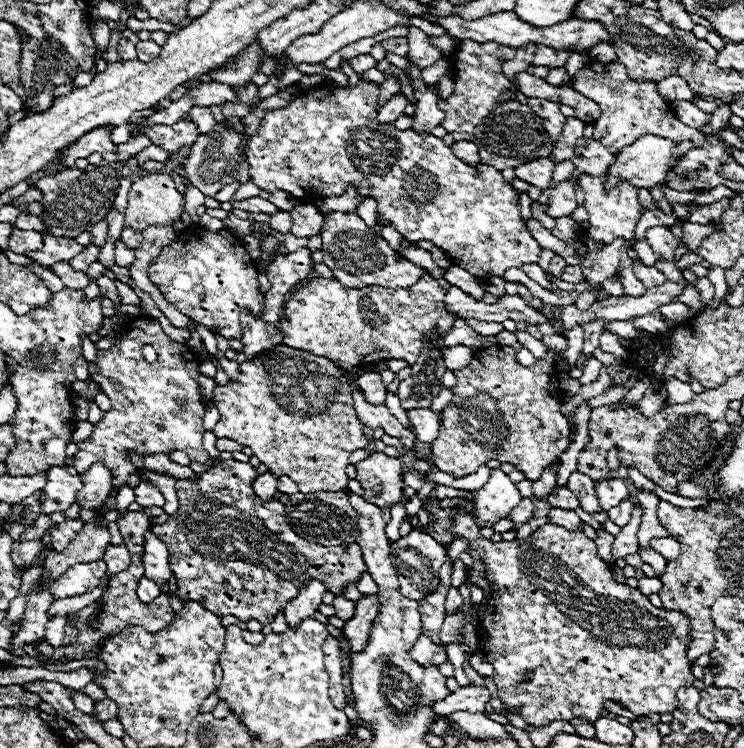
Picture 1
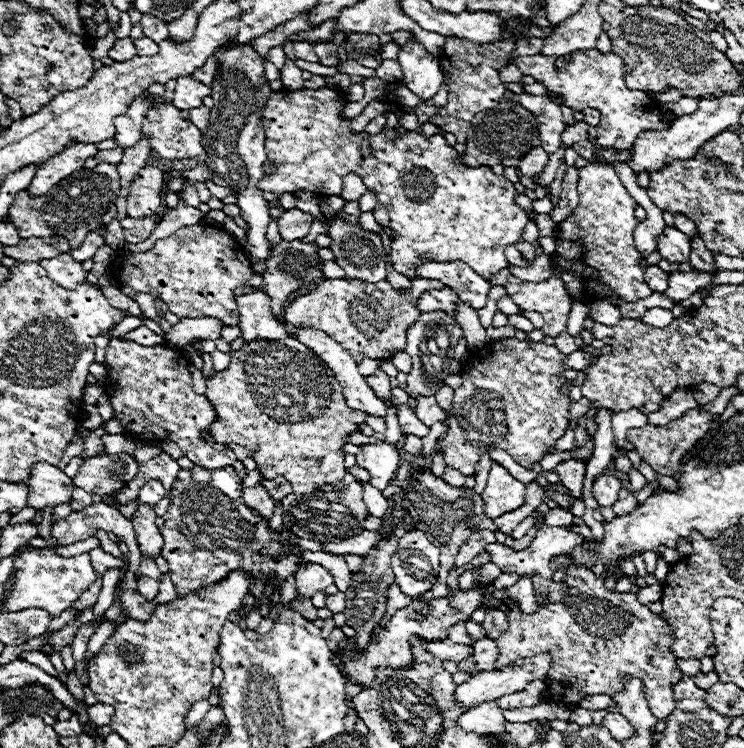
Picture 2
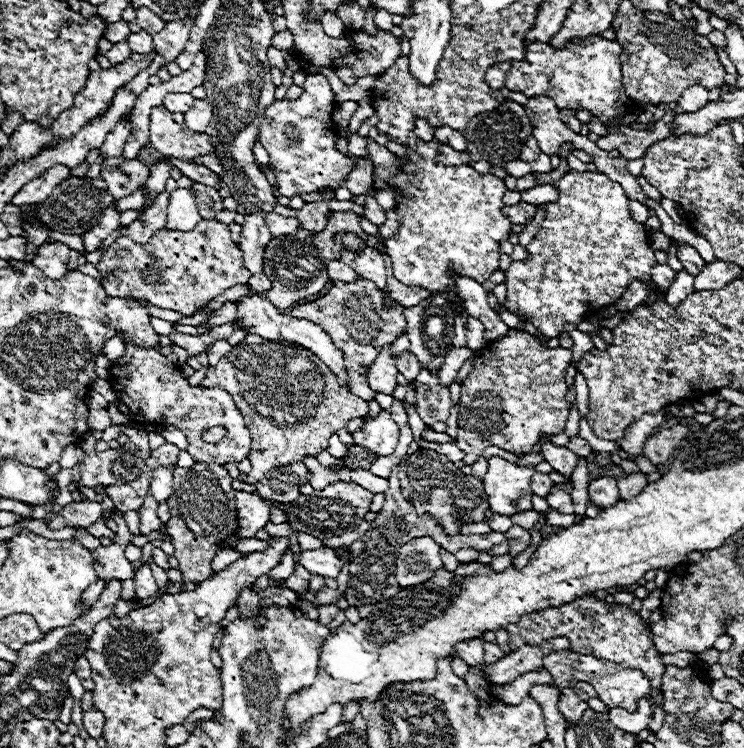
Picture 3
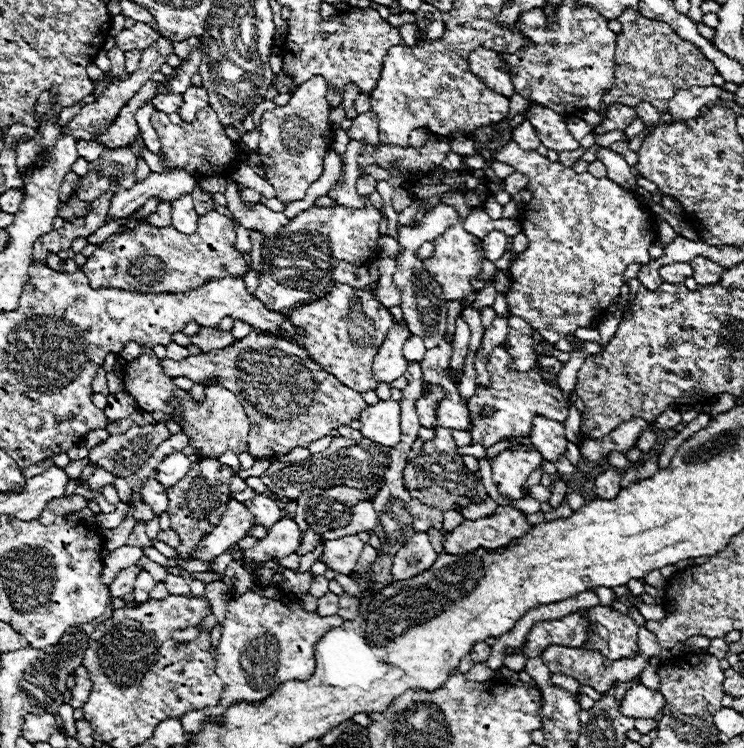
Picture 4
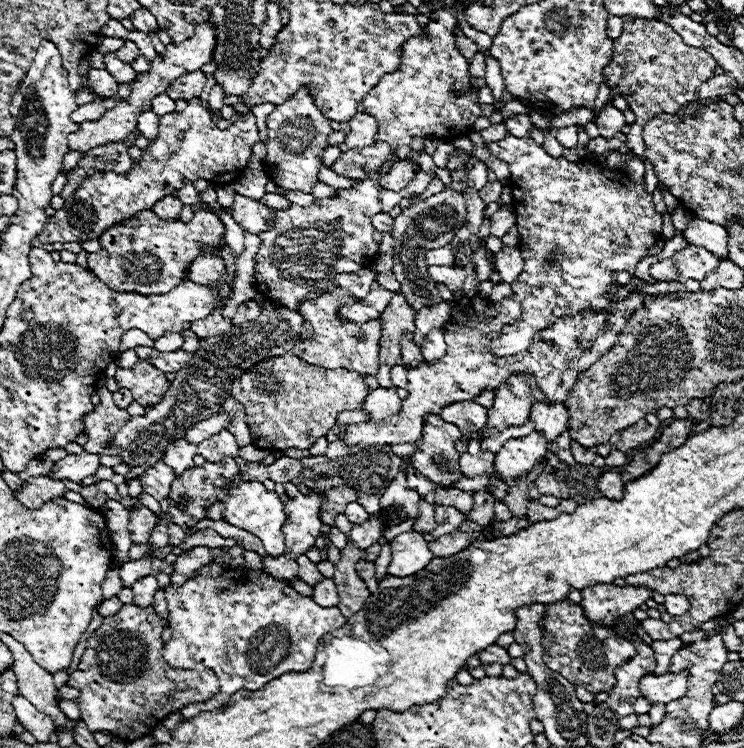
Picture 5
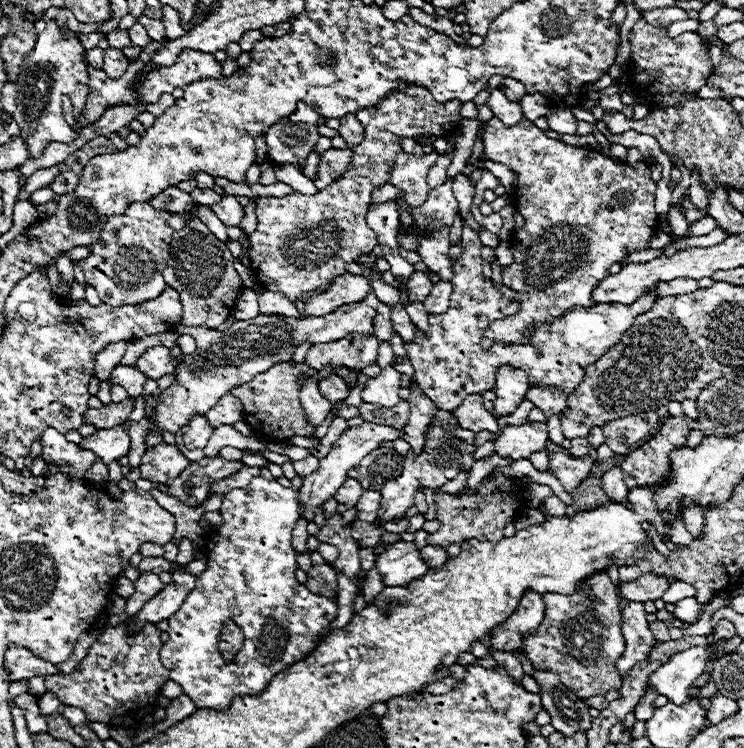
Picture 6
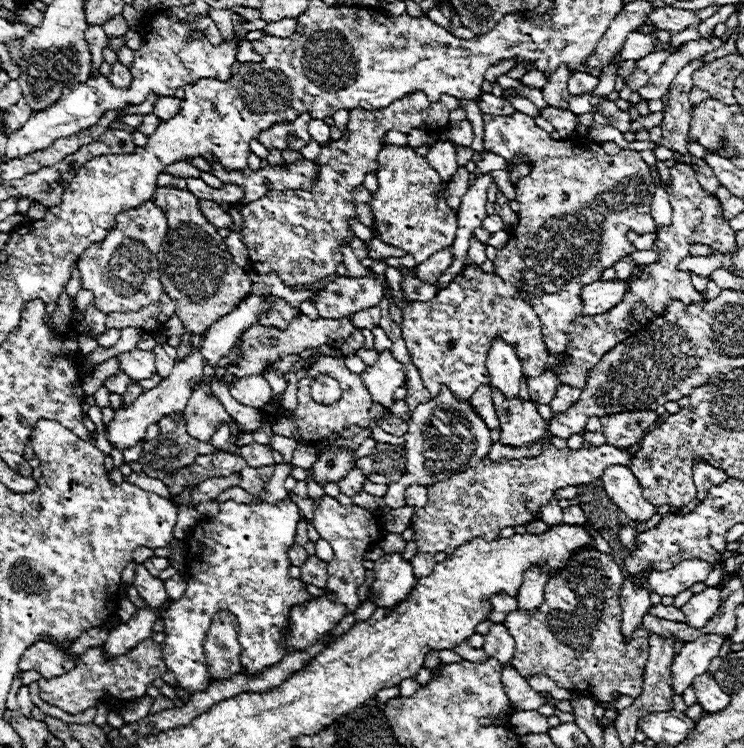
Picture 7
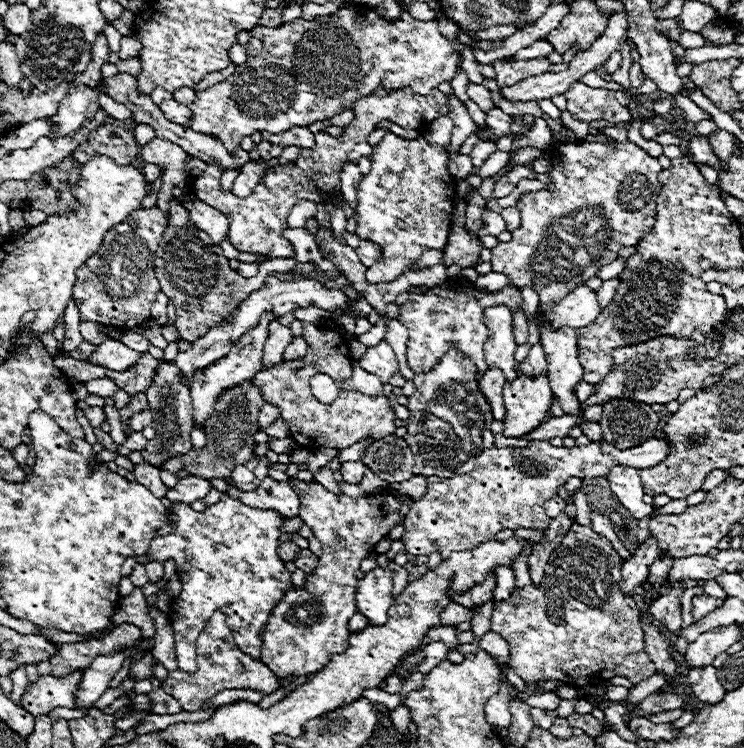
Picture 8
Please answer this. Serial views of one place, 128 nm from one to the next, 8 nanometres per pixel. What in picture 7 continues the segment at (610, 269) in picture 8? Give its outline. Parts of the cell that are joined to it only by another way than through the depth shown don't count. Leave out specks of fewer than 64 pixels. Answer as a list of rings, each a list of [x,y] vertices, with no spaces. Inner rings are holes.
[[[634,250],[632,254],[628,254],[630,260],[634,260],[636,264],[638,262],[644,262],[644,264],[650,264],[650,262],[656,262],[658,260],[658,254],[654,250]]]

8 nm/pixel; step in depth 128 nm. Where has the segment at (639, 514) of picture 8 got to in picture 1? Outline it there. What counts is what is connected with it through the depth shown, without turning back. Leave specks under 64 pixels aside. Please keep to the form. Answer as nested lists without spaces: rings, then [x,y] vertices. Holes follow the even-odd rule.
[[[604,478],[604,480],[596,482],[596,496],[598,496],[598,504],[602,506],[602,510],[608,512],[608,508],[618,506],[630,494],[628,494],[628,486],[624,480]]]

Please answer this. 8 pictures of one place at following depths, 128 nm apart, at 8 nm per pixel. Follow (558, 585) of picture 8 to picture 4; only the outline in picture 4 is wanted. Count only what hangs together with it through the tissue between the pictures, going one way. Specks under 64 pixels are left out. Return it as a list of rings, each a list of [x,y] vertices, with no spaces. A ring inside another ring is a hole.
[[[645,626],[640,628],[638,632],[638,654],[634,658],[624,658],[624,660],[608,660],[604,654],[596,652],[596,650],[584,650],[584,648],[566,648],[566,646],[550,646],[542,652],[542,660],[548,666],[548,670],[552,674],[564,674],[564,676],[572,676],[578,682],[592,686],[596,692],[604,694],[606,690],[612,688],[614,682],[628,682],[634,680],[636,676],[642,674],[644,664],[652,658],[652,656],[660,656],[662,660],[670,660],[674,658],[668,650],[660,648],[660,644],[656,642],[656,638],[646,630]]]

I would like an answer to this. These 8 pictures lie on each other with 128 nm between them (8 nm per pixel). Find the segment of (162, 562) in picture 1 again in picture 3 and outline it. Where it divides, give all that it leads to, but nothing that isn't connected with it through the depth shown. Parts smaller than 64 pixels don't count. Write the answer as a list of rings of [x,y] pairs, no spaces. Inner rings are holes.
[[[148,494],[148,496],[144,498],[144,502],[142,502],[142,506],[138,508],[140,522],[142,522],[142,524],[140,524],[142,534],[148,534],[148,532],[160,528],[162,522],[160,522],[160,518],[158,518],[158,504],[160,504],[160,502],[156,502],[152,494]]]

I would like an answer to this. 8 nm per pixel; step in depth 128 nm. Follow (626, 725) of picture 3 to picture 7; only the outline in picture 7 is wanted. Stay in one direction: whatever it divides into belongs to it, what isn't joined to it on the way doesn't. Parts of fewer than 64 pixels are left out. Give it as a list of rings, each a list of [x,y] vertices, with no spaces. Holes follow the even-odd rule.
[[[704,634],[698,640],[688,642],[672,662],[672,690],[682,696],[684,690],[692,684],[692,680],[704,672],[708,672],[710,660],[718,656],[726,636],[720,634]]]

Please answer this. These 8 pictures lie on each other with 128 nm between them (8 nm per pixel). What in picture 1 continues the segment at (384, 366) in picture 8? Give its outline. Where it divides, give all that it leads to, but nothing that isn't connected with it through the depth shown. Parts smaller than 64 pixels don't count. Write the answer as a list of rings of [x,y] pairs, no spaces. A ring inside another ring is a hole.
[[[372,452],[366,460],[356,464],[356,480],[366,490],[366,500],[378,508],[392,506],[404,496],[402,462],[384,452]]]

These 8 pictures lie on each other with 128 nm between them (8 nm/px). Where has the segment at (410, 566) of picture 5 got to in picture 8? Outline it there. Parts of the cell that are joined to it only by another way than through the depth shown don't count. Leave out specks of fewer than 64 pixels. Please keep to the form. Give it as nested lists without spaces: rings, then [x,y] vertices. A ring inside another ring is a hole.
[[[390,562],[384,568],[374,568],[358,580],[356,586],[356,608],[368,618],[368,624],[386,624],[388,608],[396,596],[408,586],[408,570]]]

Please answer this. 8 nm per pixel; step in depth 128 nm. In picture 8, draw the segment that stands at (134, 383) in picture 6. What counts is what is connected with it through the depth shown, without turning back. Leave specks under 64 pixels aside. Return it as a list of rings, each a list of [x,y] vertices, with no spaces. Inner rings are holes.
[[[110,378],[88,380],[88,382],[84,382],[84,386],[90,394],[100,394],[100,396],[114,396],[114,392],[118,390],[118,386]]]

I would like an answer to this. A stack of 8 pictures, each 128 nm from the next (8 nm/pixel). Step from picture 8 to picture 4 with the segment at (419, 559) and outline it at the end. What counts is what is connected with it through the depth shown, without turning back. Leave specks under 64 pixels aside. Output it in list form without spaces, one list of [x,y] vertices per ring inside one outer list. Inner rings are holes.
[[[498,506],[492,516],[466,520],[444,534],[444,550],[448,554],[466,554],[476,548],[500,548],[508,540],[528,532],[524,512],[512,506]]]

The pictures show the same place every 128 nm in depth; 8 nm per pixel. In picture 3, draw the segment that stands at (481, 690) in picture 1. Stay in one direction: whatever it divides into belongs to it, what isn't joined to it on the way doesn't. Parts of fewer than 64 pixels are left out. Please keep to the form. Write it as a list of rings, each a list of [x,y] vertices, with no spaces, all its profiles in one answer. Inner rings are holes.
[[[552,638],[546,640],[544,644],[538,646],[524,646],[518,648],[516,652],[506,654],[502,660],[484,666],[486,672],[490,674],[494,684],[508,684],[512,682],[516,676],[524,674],[524,672],[534,672],[534,670],[542,670],[542,660],[546,654],[550,652],[558,652],[558,650],[568,650],[570,648],[570,640],[566,638]]]

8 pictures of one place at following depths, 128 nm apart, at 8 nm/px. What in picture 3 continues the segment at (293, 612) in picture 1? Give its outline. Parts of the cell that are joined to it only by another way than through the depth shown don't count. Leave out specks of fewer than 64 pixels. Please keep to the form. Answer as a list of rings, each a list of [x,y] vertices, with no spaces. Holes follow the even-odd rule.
[[[350,546],[342,548],[318,548],[318,550],[302,550],[300,552],[300,564],[312,572],[320,574],[324,578],[338,578],[342,566],[346,562],[352,562],[352,550]]]

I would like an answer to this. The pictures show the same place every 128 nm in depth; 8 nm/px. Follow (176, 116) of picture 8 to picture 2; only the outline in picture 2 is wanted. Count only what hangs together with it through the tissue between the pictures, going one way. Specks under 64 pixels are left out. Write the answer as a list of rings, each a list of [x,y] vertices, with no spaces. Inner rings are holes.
[[[178,76],[172,106],[176,106],[178,110],[192,110],[192,108],[202,106],[202,98],[210,96],[210,94],[212,94],[212,90],[200,82],[196,82],[192,76]]]

